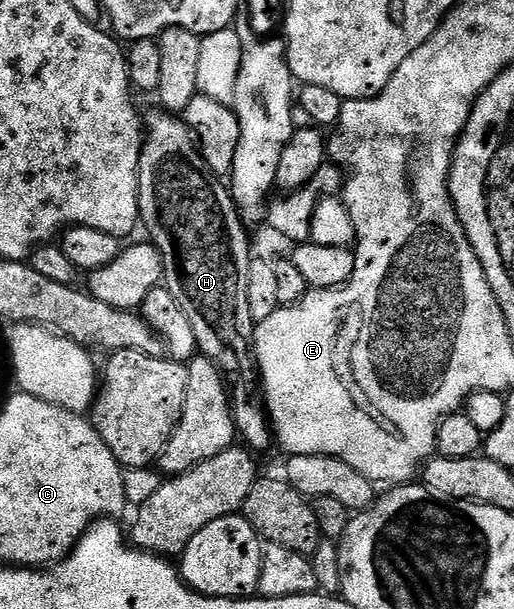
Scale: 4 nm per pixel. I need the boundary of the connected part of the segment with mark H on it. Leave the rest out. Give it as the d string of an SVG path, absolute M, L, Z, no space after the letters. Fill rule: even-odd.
M166 112L146 115L145 137L141 164L139 165L139 216L147 225L146 237L159 250L163 261L163 282L173 292L177 304L185 308L189 324L193 324L193 336L197 336L198 353L219 367L225 375L231 399L231 415L235 432L243 438L252 451L267 450L273 446L273 427L262 401L255 402L255 390L260 389L261 375L257 369L253 343L256 323L249 316L249 299L245 296L245 284L249 276L249 264L253 257L247 243L248 227L239 216L239 209L231 199L231 191L221 183L220 175L214 174L201 156L195 135L182 117Z

